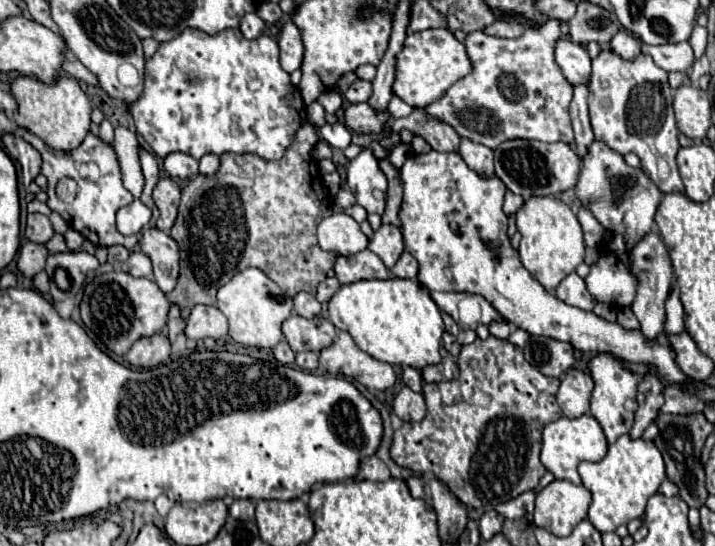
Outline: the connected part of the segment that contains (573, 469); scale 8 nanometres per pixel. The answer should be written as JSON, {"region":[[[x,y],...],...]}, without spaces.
{"region":[[[583,414],[573,420],[561,416],[559,420],[547,424],[543,430],[541,462],[559,480],[569,480],[573,484],[581,484],[581,476],[577,472],[579,462],[581,460],[597,462],[599,458],[603,458],[603,454],[607,454],[607,438],[599,426],[599,422],[591,414]]]}

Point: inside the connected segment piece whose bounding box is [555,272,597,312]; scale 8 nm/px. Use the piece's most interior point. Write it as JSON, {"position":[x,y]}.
{"position":[572,289]}

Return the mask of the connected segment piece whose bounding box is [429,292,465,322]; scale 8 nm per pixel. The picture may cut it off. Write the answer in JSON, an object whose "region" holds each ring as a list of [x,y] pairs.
{"region":[[[429,292],[431,298],[435,300],[435,304],[439,306],[441,312],[447,312],[455,318],[455,322],[459,322],[459,316],[457,316],[457,304],[459,300],[465,296],[465,294],[459,294],[459,292]]]}

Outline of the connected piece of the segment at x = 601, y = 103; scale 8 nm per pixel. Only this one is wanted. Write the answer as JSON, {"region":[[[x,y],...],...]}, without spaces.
{"region":[[[603,50],[593,60],[593,72],[591,72],[591,82],[589,82],[589,116],[591,116],[595,140],[607,142],[607,146],[611,146],[611,150],[619,154],[635,152],[641,158],[643,170],[651,176],[651,180],[663,192],[685,190],[681,176],[679,176],[677,162],[675,162],[675,156],[679,152],[679,142],[677,142],[679,130],[677,130],[675,116],[673,116],[673,92],[667,84],[667,72],[659,68],[651,56],[639,54],[635,60],[623,60],[611,50]]]}

